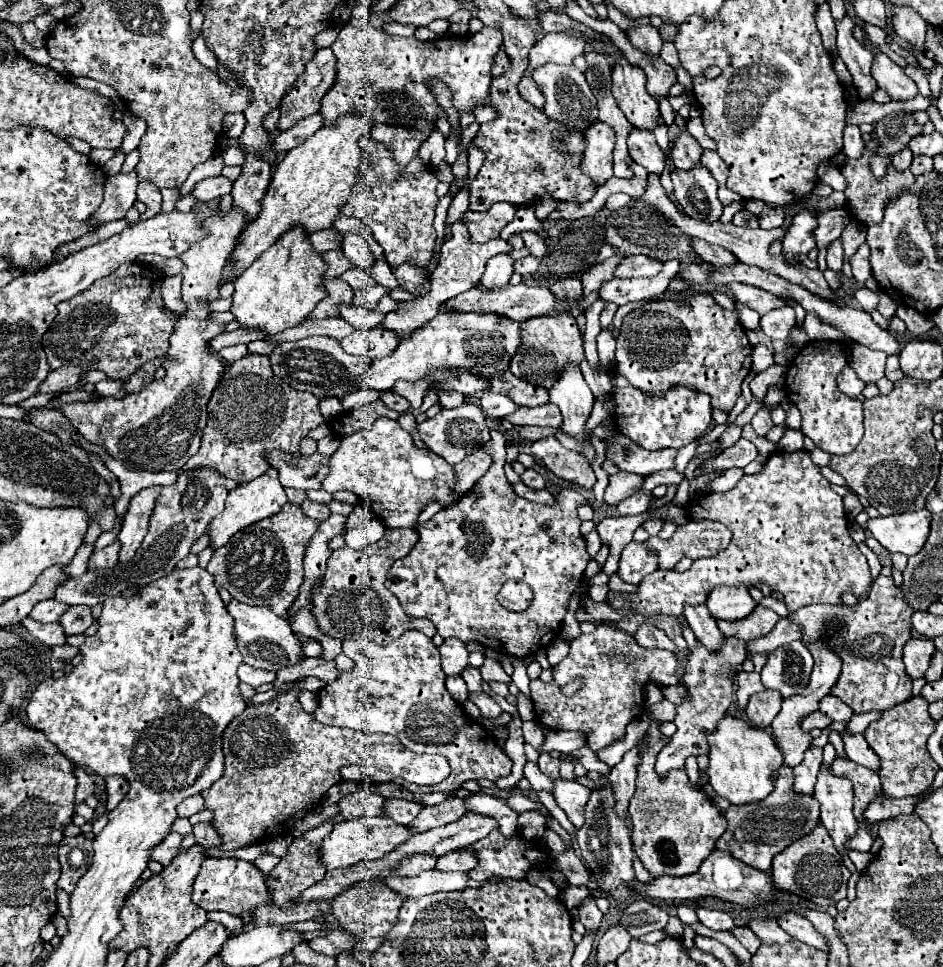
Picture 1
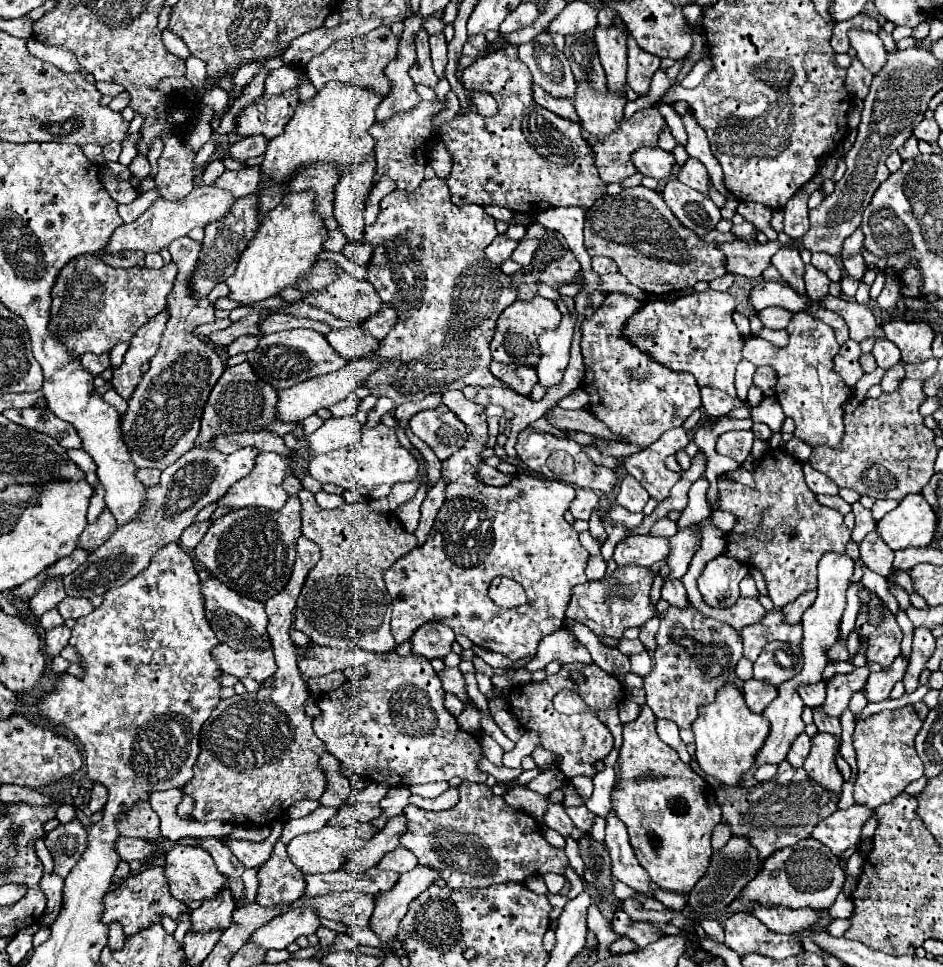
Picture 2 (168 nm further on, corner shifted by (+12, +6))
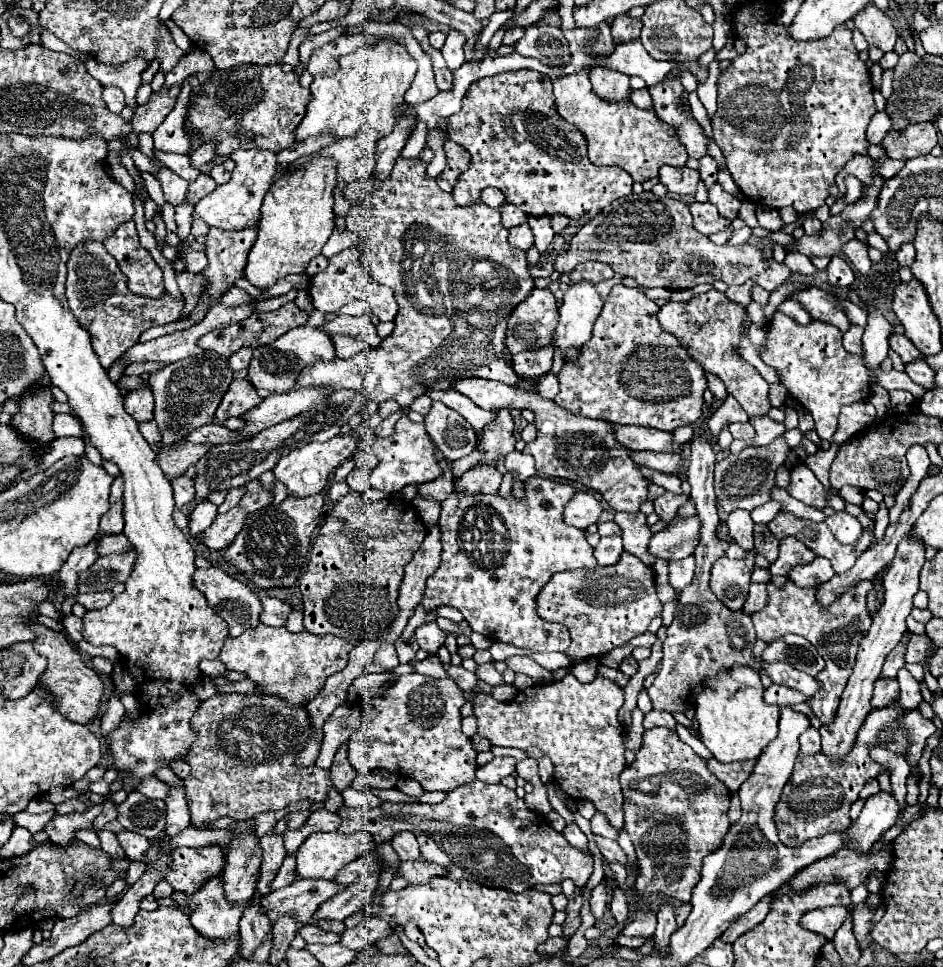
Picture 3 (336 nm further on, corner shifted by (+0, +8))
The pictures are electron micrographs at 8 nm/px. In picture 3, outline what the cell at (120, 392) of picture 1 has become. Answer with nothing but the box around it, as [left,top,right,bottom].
[139,420,161,444]

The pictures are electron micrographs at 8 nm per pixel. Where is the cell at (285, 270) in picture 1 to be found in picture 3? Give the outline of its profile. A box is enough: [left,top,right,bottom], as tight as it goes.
[245,156,337,288]

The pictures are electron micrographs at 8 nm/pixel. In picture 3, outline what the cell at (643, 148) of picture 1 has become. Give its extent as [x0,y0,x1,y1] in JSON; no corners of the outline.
[659,166,699,196]

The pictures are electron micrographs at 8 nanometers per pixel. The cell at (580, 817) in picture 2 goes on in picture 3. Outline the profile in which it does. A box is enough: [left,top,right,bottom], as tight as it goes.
[591,812,619,840]

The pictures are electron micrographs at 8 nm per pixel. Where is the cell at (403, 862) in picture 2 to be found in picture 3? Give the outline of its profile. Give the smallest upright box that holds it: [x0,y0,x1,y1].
[391,832,419,860]

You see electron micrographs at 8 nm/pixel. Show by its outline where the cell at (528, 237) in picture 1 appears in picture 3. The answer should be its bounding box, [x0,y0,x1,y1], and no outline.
[481,188,505,210]

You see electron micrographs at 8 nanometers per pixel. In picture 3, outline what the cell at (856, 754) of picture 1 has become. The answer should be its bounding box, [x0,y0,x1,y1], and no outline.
[751,580,873,724]

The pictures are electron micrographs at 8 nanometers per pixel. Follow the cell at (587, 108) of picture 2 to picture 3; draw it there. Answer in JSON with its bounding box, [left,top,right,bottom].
[591,66,631,100]

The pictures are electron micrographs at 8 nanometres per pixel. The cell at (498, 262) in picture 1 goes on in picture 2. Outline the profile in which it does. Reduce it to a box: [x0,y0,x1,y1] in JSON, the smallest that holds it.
[485,236,517,266]

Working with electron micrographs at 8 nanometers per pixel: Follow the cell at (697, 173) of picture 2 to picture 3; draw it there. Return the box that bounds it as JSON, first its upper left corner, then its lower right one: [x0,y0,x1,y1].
[709,184,741,222]

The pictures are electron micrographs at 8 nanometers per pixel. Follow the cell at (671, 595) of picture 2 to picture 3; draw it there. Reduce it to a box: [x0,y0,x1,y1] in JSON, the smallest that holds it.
[669,556,695,590]

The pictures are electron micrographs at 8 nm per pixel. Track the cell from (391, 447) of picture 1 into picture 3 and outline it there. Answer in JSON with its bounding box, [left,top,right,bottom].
[371,416,443,494]

